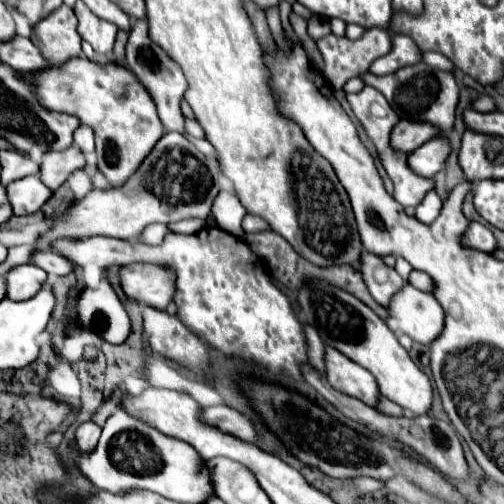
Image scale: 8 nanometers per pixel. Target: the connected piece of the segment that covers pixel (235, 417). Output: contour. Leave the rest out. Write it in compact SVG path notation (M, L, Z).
M218 405L218 407L204 407L202 411L202 419L208 421L210 425L226 431L226 433L232 433L244 441L250 441L254 443L258 433L255 430L255 426L252 424L252 417L228 407L228 405Z

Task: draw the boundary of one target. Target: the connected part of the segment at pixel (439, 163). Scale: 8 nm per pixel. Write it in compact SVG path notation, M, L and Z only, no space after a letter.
M438 135L432 141L426 141L418 149L414 149L414 153L408 155L408 165L414 173L420 173L420 177L434 177L438 171L442 171L448 153L448 139Z

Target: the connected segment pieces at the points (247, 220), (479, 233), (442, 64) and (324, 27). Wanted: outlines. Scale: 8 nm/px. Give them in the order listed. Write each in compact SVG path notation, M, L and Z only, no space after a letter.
M250 213L244 217L242 227L244 227L246 233L254 233L254 231L264 231L264 229L268 229L268 225L266 225L262 219L258 219L256 215L250 215Z
M472 221L462 238L462 245L468 245L470 249L476 249L476 251L490 253L496 249L496 239L488 226Z
M424 53L424 63L428 63L430 67L434 69L440 69L440 71L452 71L454 73L454 65L452 61L448 61L448 57L440 55L440 53Z
M312 15L312 17L308 19L308 33L310 33L310 37L316 39L316 41L322 39L322 37L326 37L326 35L330 35L330 33L332 33L330 21L328 21L326 17Z

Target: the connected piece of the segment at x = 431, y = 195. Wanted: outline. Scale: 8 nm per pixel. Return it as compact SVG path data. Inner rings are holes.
M432 189L432 191L428 191L426 193L426 197L424 197L424 201L416 207L416 217L422 221L422 223L432 223L436 217L438 217L438 213L440 213L440 207L442 207L442 199L436 195L436 191Z

